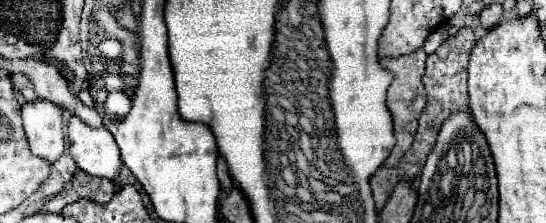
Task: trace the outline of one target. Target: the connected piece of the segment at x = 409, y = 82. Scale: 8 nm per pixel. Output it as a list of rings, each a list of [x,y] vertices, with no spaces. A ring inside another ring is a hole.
[[[417,49],[413,53],[397,57],[397,59],[381,59],[381,65],[385,65],[385,69],[393,71],[393,75],[395,75],[395,79],[389,87],[389,93],[387,93],[387,107],[393,115],[397,143],[395,143],[389,159],[385,161],[385,167],[393,167],[413,143],[413,137],[415,137],[415,131],[417,131],[417,119],[419,119],[419,115],[421,115],[421,111],[427,103],[427,93],[425,93],[425,87],[421,83],[421,77],[425,73],[425,59],[427,59],[427,53],[423,49]]]

